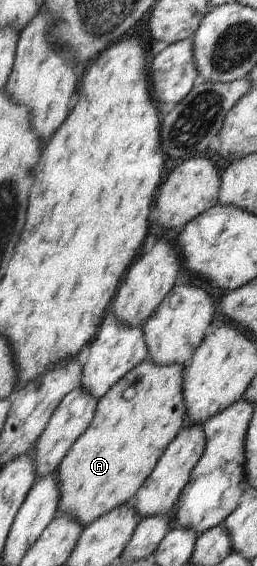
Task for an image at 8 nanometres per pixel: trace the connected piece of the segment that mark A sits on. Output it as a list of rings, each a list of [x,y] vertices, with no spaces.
[[[147,358],[130,370],[97,403],[89,428],[81,433],[58,466],[58,514],[69,515],[86,527],[131,501],[145,479],[153,472],[169,443],[185,426],[185,403],[182,393],[184,365],[156,365]]]

